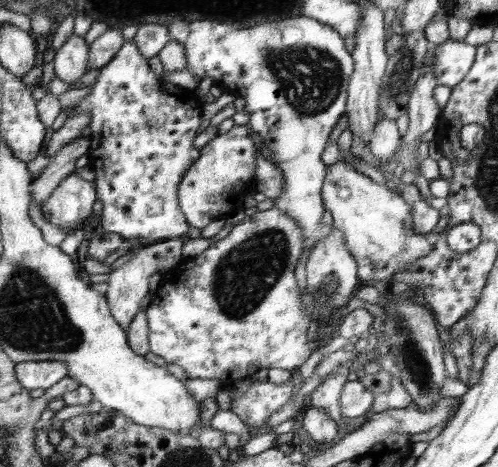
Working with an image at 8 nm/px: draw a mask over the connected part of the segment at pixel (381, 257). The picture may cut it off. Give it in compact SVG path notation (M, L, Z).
M345 160L327 165L322 188L324 206L333 216L333 226L342 231L348 251L359 263L359 276L366 284L385 288L400 267L423 257L435 248L435 239L416 234L412 224L412 207L400 194L378 185Z

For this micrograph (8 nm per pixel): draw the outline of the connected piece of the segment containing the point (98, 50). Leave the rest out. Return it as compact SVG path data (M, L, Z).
M109 27L104 34L88 45L87 72L106 66L123 49L124 42L126 40L123 38L123 31L118 27Z

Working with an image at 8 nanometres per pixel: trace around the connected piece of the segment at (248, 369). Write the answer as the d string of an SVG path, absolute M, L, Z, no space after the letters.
M273 206L268 210L257 211L252 216L246 215L242 221L233 226L226 238L213 242L210 248L200 256L180 259L176 267L161 274L160 287L151 293L149 301L147 301L147 309L144 314L146 314L149 325L149 351L154 352L156 356L162 356L167 364L178 364L186 371L188 379L211 379L223 384L237 382L239 379L244 379L244 376L254 375L254 372L258 372L262 368L284 368L293 372L295 368L301 367L312 354L310 346L308 346L310 317L306 316L306 311L312 314L315 311L316 303L312 294L298 290L298 282L296 282L296 274L294 274L294 268L296 268L300 252L302 252L302 242L304 242L303 230L297 225L297 222L288 213Z

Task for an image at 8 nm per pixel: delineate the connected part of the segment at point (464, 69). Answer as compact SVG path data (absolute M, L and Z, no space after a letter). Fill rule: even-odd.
M448 39L433 47L435 50L432 69L435 70L438 84L453 87L462 82L475 61L477 47L454 39Z

